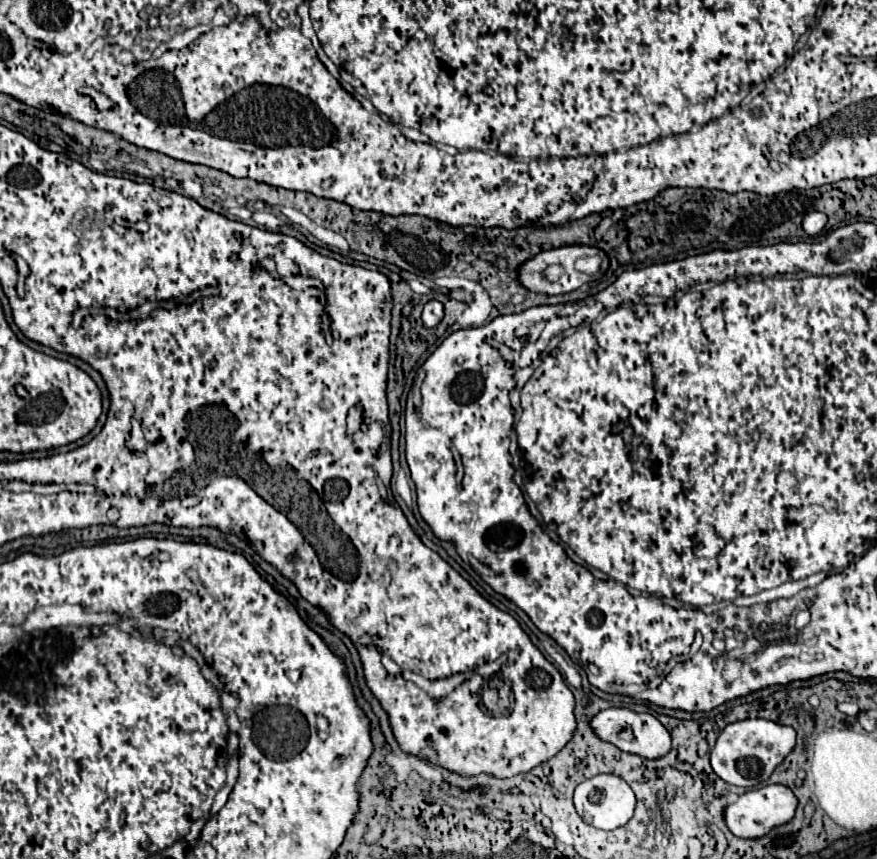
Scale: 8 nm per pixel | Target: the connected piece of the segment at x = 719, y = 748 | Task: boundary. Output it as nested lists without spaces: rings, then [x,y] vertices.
[[[745,719],[727,725],[711,751],[713,771],[729,785],[755,787],[769,779],[773,769],[793,751],[795,747],[795,729],[783,727],[765,719]]]

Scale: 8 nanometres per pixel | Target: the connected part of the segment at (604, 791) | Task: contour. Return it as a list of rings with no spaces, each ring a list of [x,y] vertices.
[[[595,775],[575,789],[575,809],[581,815],[581,819],[597,829],[617,829],[625,825],[633,817],[635,809],[635,793],[617,775]]]

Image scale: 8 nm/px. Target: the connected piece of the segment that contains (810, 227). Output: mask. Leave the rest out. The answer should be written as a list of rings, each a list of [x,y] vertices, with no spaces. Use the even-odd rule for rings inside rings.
[[[811,211],[803,217],[803,229],[807,235],[817,235],[827,223],[827,215],[819,213],[819,211]]]

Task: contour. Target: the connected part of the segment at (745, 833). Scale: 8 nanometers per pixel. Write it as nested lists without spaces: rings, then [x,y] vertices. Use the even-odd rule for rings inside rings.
[[[767,785],[767,787],[753,789],[753,791],[747,791],[747,793],[739,795],[739,799],[725,809],[725,821],[727,821],[729,831],[735,837],[761,839],[771,829],[789,823],[793,819],[793,815],[795,815],[797,803],[799,801],[797,801],[795,793],[787,785]]]

